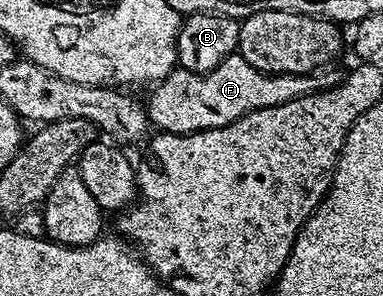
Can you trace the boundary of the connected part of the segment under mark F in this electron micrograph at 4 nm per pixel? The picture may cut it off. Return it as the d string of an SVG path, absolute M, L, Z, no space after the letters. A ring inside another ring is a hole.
M235 52L210 73L192 73L180 67L174 68L164 81L152 86L153 94L147 100L147 112L150 122L158 130L166 133L198 133L204 129L223 127L251 111L282 105L308 93L320 93L322 89L336 85L338 80L339 74L333 67L312 75L265 73L251 67L240 52Z

